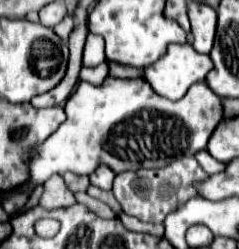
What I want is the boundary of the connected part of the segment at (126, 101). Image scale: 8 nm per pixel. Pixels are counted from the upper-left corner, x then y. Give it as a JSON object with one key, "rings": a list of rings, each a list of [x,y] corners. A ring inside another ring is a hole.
{"rings":[[[108,76],[102,86],[92,86],[88,82],[80,82],[74,94],[66,102],[66,122],[42,144],[34,146],[32,156],[28,160],[30,178],[16,188],[16,192],[24,192],[28,186],[42,186],[50,176],[72,172],[78,176],[90,176],[100,164],[106,164],[114,174],[126,170],[140,170],[140,168],[164,168],[170,162],[182,158],[182,130],[184,130],[184,156],[194,156],[196,152],[204,150],[212,132],[222,120],[222,106],[220,96],[216,96],[204,82],[194,84],[182,100],[168,100],[162,98],[152,90],[152,86],[142,80],[120,80]]]}

